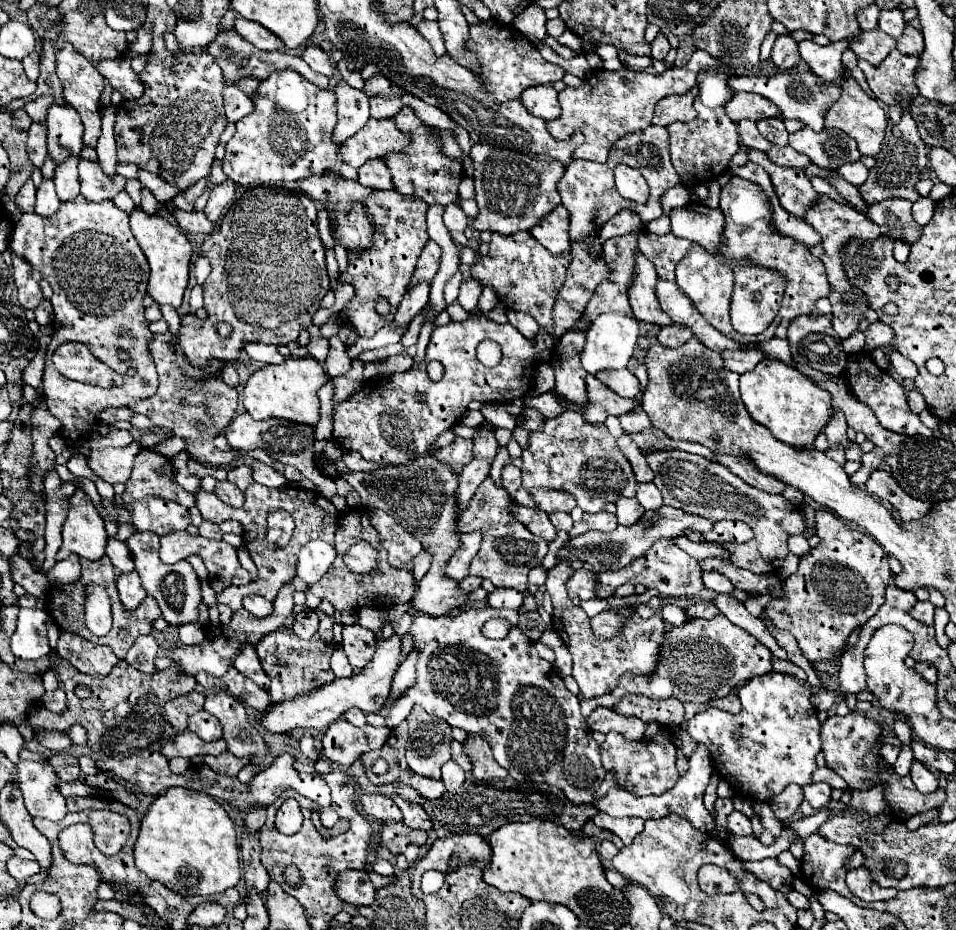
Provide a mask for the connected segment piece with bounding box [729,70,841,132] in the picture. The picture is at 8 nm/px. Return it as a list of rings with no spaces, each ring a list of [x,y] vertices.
[[[797,70],[781,72],[775,76],[739,76],[739,78],[731,78],[729,86],[735,92],[757,92],[757,94],[769,98],[781,110],[783,118],[801,120],[801,122],[805,122],[805,126],[809,126],[817,132],[823,130],[823,120],[825,120],[825,114],[829,112],[829,106],[841,96],[841,78],[827,82],[827,80],[821,80],[813,72],[797,74]]]

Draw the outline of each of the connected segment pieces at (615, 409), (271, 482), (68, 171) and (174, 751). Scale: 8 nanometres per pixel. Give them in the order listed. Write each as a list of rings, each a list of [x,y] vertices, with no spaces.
[[[587,376],[585,384],[587,384],[587,406],[581,408],[585,422],[599,424],[599,422],[605,422],[607,416],[611,416],[611,414],[621,416],[637,406],[635,400],[613,394],[613,390],[609,390],[595,376]]]
[[[253,460],[251,464],[251,470],[253,470],[253,480],[257,484],[263,484],[263,486],[269,486],[269,488],[279,488],[285,484],[285,476],[279,474],[275,468],[263,464],[263,462],[257,462]]]
[[[67,158],[65,162],[57,164],[55,168],[55,188],[61,202],[69,202],[79,194],[79,174],[77,174],[79,158]]]
[[[179,732],[173,740],[169,740],[165,746],[161,746],[161,754],[171,760],[171,758],[195,758],[195,756],[205,756],[205,754],[221,754],[227,750],[227,744],[223,740],[215,742],[203,742],[197,734],[193,732]]]

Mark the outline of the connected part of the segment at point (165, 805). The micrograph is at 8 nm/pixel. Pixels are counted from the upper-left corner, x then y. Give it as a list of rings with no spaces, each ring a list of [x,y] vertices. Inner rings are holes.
[[[183,787],[169,788],[167,792],[155,798],[155,802],[149,806],[147,814],[141,820],[139,836],[135,842],[135,864],[151,880],[161,882],[163,886],[181,896],[193,896],[193,894],[209,896],[225,892],[227,888],[237,886],[241,876],[235,824],[215,798]]]

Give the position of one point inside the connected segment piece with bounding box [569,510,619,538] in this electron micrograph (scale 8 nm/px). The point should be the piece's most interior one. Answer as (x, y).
(603, 521)

